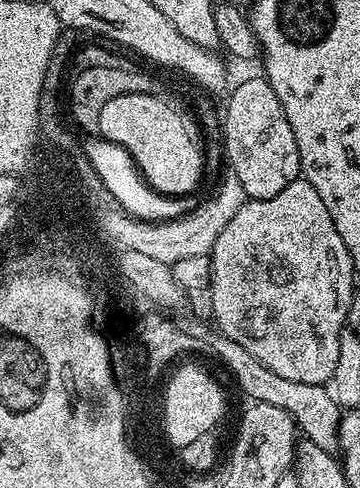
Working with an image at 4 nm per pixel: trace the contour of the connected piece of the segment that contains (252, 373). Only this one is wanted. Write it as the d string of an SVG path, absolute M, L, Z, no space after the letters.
M210 326L196 327L196 336L202 336L208 340L212 355L222 360L227 367L233 371L233 376L237 379L237 384L250 397L250 401L258 404L270 404L279 406L279 410L287 410L287 414L293 416L294 425L304 439L315 442L325 452L336 453L339 442L339 426L343 409L337 404L332 391L326 385L312 384L311 382L291 382L291 378L282 378L280 374L275 374L275 370L267 370L251 350L243 350L239 342L228 340L226 336L220 334L211 335Z

